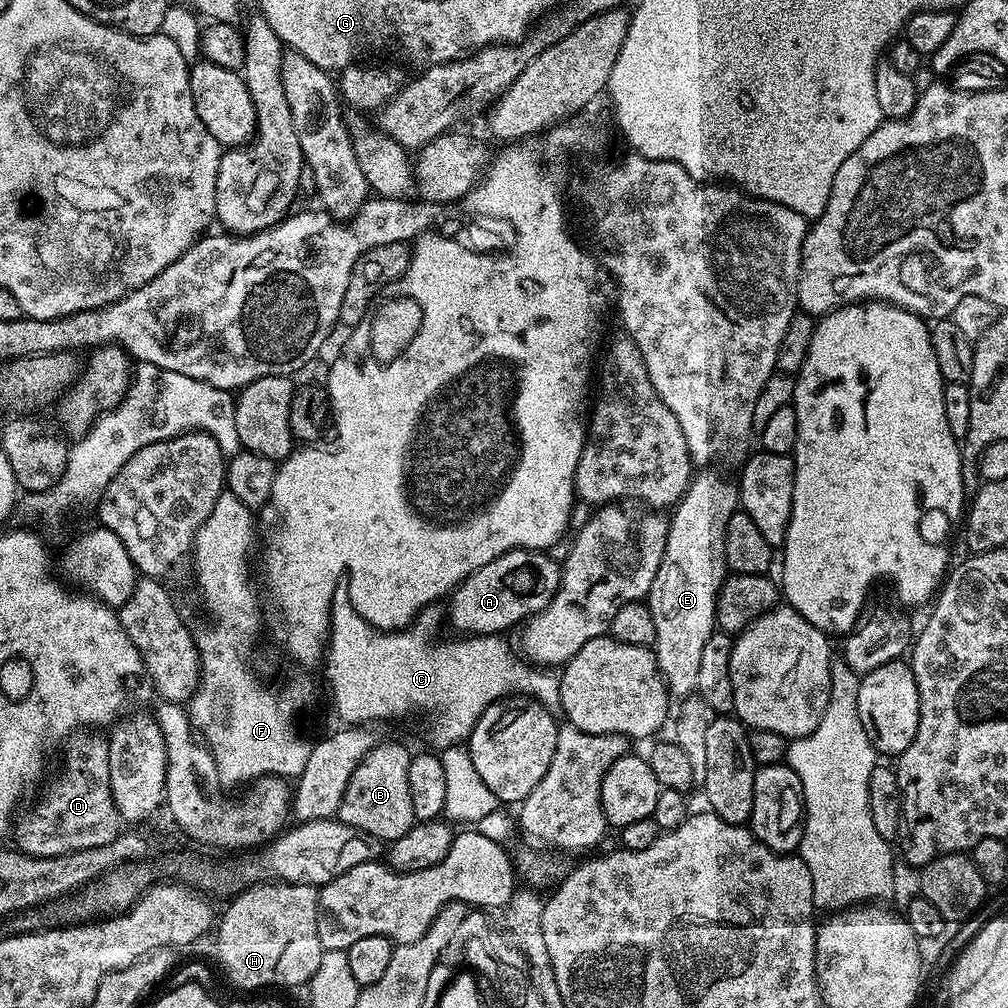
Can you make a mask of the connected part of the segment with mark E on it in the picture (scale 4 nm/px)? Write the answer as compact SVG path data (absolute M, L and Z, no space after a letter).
M720 470L697 471L679 504L671 509L666 550L646 597L654 617L658 670L676 698L696 692L698 658L702 658L706 638L717 631L716 598L729 571L724 560L724 535L726 522L740 508L740 489L735 479L724 480L723 474L716 471Z

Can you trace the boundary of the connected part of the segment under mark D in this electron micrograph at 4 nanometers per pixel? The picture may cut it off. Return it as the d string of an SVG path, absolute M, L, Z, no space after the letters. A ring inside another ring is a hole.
M76 734L67 741L66 747L60 776L51 782L40 806L32 807L13 827L15 847L27 856L61 857L78 850L97 849L121 833L122 821L110 786L107 739L100 734Z

